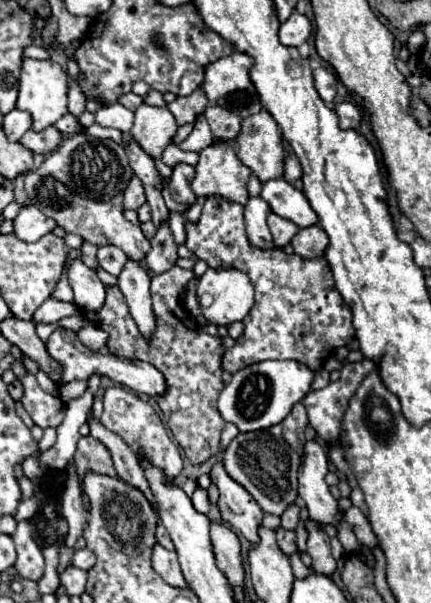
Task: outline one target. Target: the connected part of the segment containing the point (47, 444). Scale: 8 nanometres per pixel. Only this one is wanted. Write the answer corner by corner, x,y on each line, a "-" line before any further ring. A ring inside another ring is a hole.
48,427
44,430
43,437
38,442
38,448
39,452
45,452
48,449
50,449
56,442
57,434
55,431
53,431
52,427

